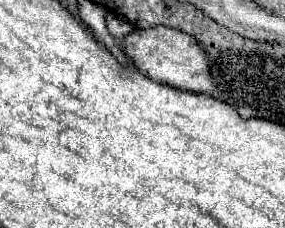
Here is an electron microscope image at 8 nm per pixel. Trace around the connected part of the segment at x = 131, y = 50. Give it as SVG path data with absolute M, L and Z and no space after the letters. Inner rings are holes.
M157 26L151 30L133 30L129 36L123 38L123 42L127 58L131 58L145 76L151 76L153 80L159 80L163 84L203 94L211 94L215 90L211 60L207 58L201 42L195 42L193 36L175 28Z

